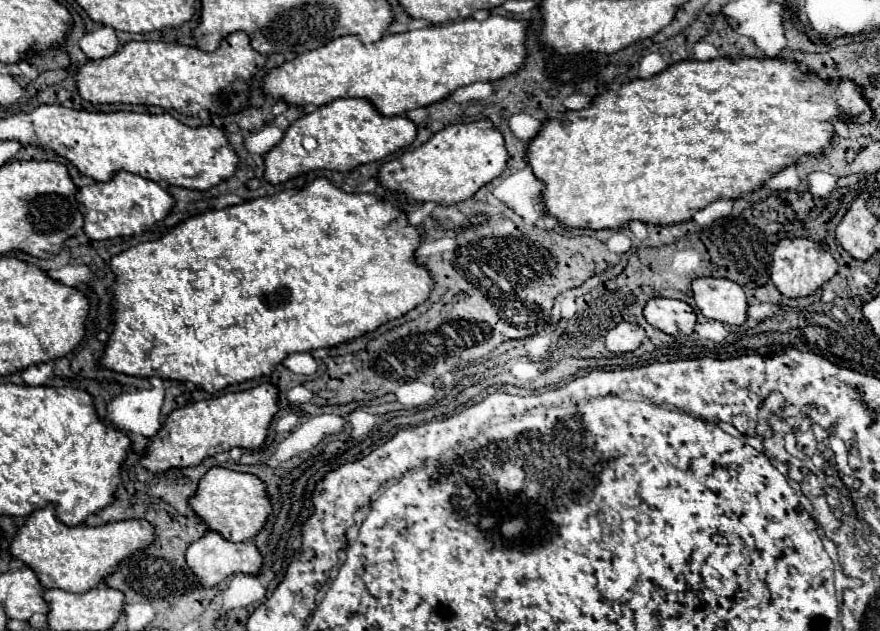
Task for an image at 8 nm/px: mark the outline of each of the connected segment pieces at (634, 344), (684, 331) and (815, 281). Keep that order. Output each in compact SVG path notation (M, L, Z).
M618 323L606 335L606 349L612 351L614 355L630 353L630 351L636 351L640 347L644 337L646 337L646 333L640 325L636 325L636 323Z
M656 297L644 309L646 321L668 335L690 335L696 325L694 309L678 299Z
M798 237L798 239L782 239L776 245L774 255L772 255L772 269L770 271L772 271L772 283L778 287L778 291L784 297L796 299L796 297L812 295L826 281L830 281L838 271L838 263L818 243L814 243L810 239L804 239L804 237Z

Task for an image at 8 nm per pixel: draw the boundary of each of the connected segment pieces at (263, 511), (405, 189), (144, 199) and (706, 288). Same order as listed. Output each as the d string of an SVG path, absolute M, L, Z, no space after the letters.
M212 467L198 483L198 491L190 499L192 509L206 521L212 531L218 531L228 541L252 541L266 525L272 513L266 483L250 473L238 473L224 467Z
M478 119L472 123L456 123L438 131L418 149L406 151L384 163L376 177L386 189L402 191L414 203L434 201L438 205L454 205L470 199L480 187L496 179L504 167L506 147L502 133L492 121Z
M120 171L108 183L94 183L82 187L76 199L86 221L84 231L90 239L114 239L138 235L144 229L164 221L170 209L174 207L174 197L162 185L126 171Z
M700 277L692 281L694 301L706 319L714 319L728 325L746 323L746 295L744 289L728 279Z

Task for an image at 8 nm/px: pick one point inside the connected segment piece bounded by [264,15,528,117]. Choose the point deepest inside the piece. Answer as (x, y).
(400, 72)

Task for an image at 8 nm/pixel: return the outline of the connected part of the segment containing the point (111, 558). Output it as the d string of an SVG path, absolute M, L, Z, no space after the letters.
M52 507L34 511L26 523L18 529L14 541L12 541L12 555L20 561L24 561L28 567L32 567L42 583L44 589L64 589L70 593L86 593L94 589L98 583L106 579L106 575L112 575L124 559L134 555L136 551L146 549L150 543L156 539L156 529L152 523L144 519L128 519L128 521L116 521L116 523L106 523L100 527L88 527L88 525L78 525L78 527L68 527L64 525Z

